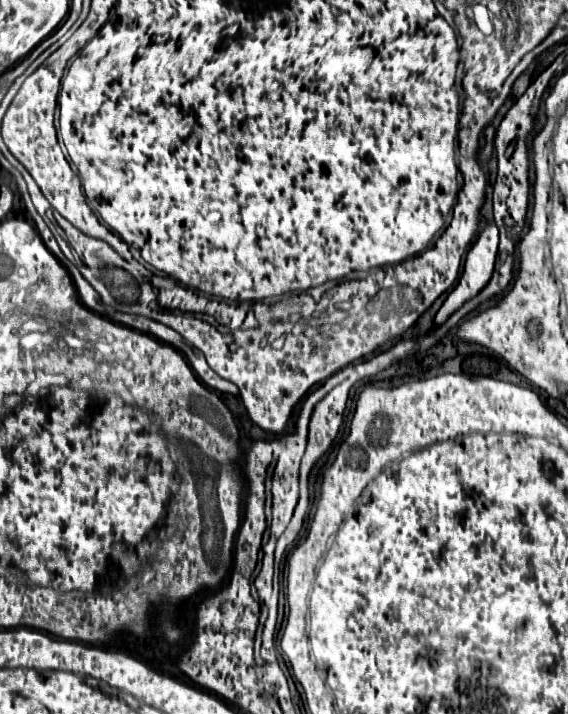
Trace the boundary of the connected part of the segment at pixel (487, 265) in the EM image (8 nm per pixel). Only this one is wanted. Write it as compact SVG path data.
M488 222L484 230L478 234L472 248L468 250L464 272L456 288L448 294L442 308L438 310L434 320L436 326L440 326L452 312L456 312L466 300L474 298L488 284L494 270L496 250L498 250L498 228L494 226L494 222Z

